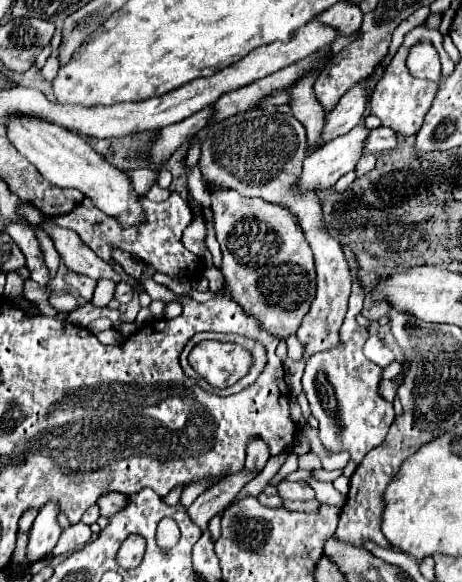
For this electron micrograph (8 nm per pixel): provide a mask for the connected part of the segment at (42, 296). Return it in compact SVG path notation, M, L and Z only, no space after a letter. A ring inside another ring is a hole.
M32 279L26 281L26 287L24 287L24 291L22 291L22 297L24 297L24 299L38 303L40 315L56 315L58 311L54 311L54 309L48 305L48 295L50 295L50 289L48 289L48 287L42 287L42 285L36 285Z

